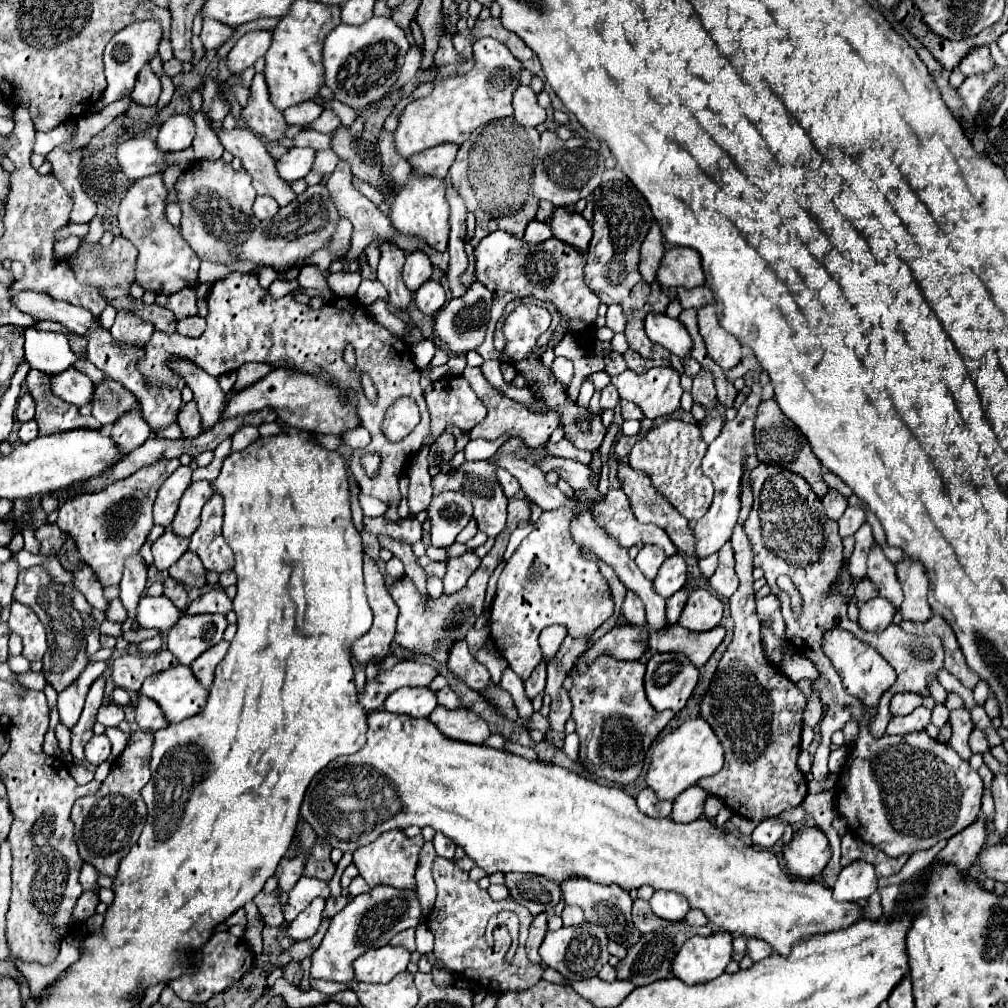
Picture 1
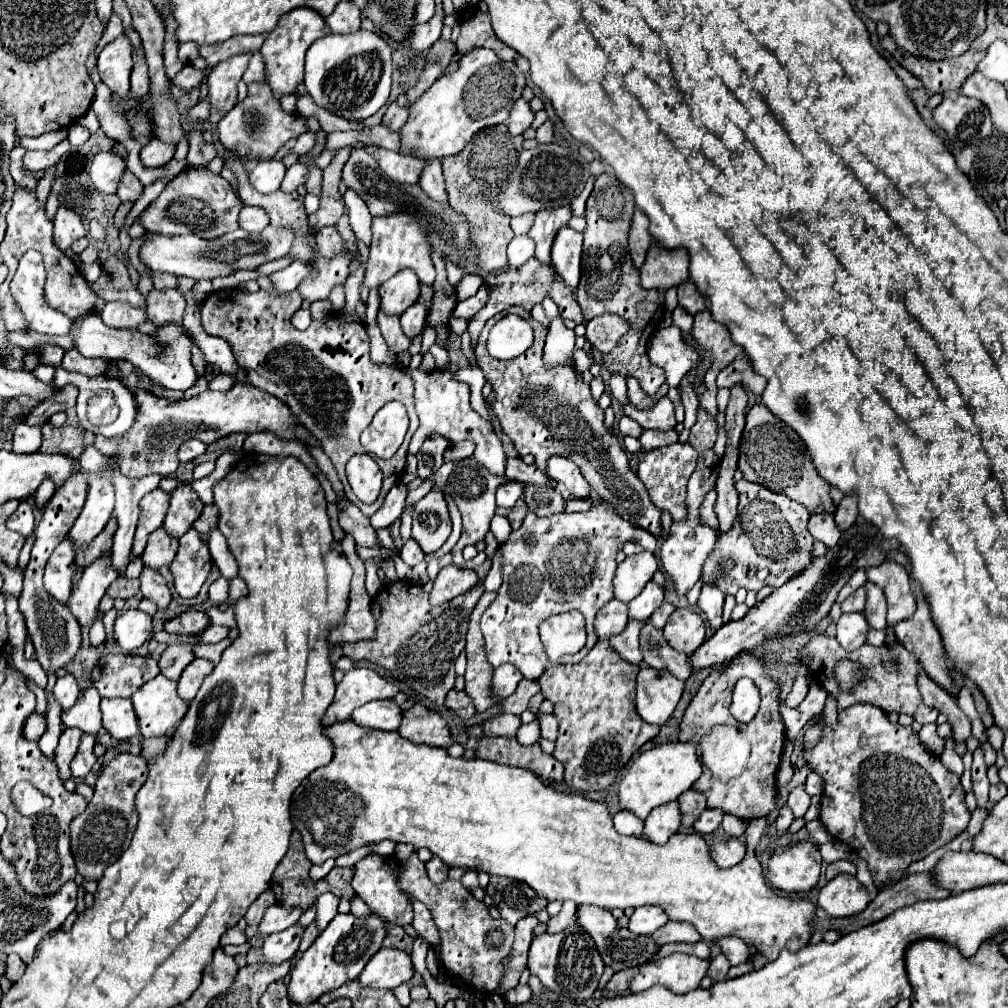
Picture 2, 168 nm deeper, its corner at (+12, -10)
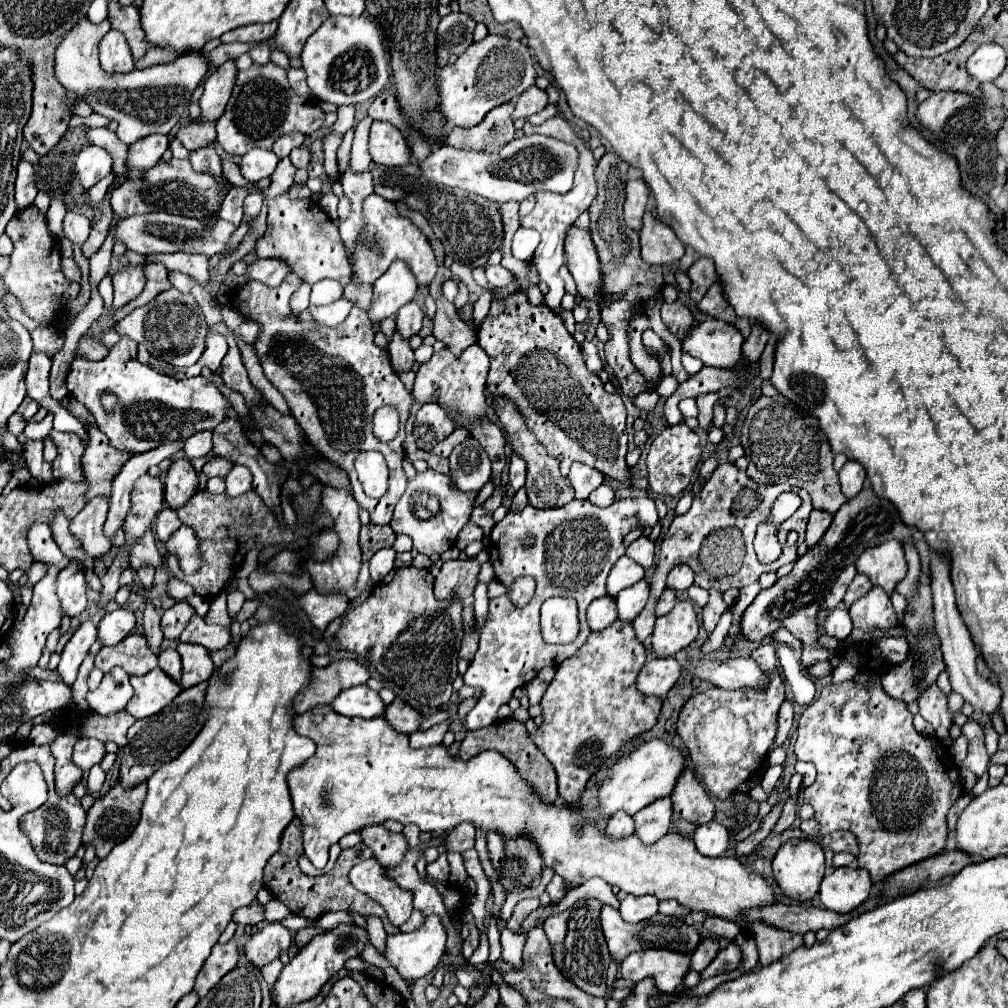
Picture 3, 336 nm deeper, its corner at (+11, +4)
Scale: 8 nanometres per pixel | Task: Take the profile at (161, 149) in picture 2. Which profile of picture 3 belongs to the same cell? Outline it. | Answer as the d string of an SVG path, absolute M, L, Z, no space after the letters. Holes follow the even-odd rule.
M153 134L153 136L137 140L135 144L129 146L127 170L149 170L149 168L153 168L161 160L167 146L169 146L169 140L163 134Z

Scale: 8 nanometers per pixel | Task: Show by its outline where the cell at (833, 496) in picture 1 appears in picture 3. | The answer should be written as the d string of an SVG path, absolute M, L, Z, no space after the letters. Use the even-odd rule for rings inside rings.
M813 510L811 512L811 518L809 518L809 524L807 524L807 536L805 536L805 544L807 548L813 548L815 544L821 542L825 530L829 528L831 524L831 514L827 512L821 512L821 510Z

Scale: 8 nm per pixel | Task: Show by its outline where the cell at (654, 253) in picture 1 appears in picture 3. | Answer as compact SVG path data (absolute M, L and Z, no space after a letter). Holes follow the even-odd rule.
M627 180L625 184L625 222L633 230L641 230L641 218L645 214L645 206L649 200L649 188L647 184L637 180Z

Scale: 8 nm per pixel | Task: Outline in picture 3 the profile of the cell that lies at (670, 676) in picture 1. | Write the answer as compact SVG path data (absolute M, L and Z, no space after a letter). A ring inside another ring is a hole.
M653 658L643 666L637 678L637 688L647 696L665 698L667 692L675 686L679 674L681 666L675 658Z

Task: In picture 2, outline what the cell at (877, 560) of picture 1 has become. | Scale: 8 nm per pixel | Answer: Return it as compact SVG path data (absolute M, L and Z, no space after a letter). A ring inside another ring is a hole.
M866 582L864 588L868 592L864 616L868 618L868 624L872 628L882 630L882 628L886 628L886 598L884 598L884 592L872 582Z

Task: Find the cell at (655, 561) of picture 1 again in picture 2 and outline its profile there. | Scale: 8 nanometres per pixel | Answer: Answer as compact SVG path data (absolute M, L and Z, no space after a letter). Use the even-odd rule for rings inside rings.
M640 552L634 556L626 556L622 564L618 564L614 576L614 598L622 602L630 602L636 598L648 580L652 580L658 570L658 560L650 552Z

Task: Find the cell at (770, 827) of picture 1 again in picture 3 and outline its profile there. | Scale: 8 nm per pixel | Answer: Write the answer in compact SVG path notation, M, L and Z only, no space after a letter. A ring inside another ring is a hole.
M709 822L697 826L697 830L693 832L693 842L703 856L723 856L731 846L731 836L719 822Z

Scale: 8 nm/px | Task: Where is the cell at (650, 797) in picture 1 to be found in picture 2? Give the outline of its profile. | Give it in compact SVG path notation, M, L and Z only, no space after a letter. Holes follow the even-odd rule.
M620 810L618 814L614 814L614 828L624 836L642 836L644 820L640 820L630 810Z

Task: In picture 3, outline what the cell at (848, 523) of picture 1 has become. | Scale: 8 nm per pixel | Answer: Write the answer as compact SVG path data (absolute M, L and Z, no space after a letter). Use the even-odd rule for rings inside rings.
M849 460L841 470L839 470L839 480L841 480L841 490L847 498L857 496L857 492L861 492L861 488L865 486L865 478L867 472L859 462Z

